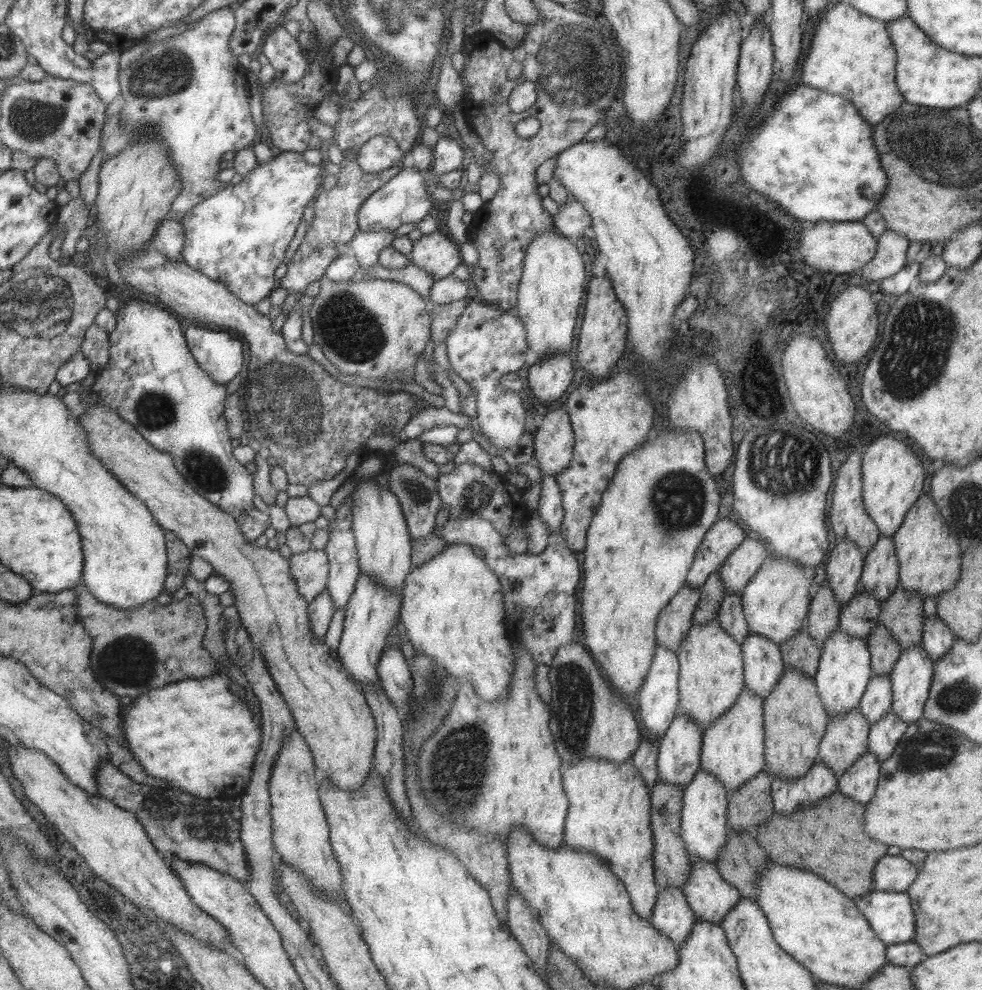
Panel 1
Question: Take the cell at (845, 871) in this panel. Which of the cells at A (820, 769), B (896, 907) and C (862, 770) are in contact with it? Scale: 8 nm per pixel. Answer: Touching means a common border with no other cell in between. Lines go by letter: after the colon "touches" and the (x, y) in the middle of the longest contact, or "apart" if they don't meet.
A: touches (805, 805)
B: touches (861, 894)
C: touches (850, 797)

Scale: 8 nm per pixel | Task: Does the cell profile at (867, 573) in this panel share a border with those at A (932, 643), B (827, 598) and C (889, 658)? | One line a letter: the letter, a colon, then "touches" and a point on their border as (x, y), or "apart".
A: apart
B: apart
C: apart

